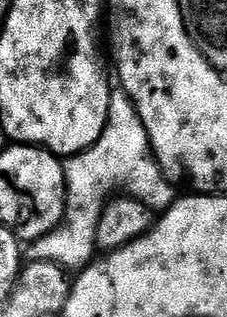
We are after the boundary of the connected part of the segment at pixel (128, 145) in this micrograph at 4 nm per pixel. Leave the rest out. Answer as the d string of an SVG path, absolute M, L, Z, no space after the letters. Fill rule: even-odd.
M121 90L112 91L101 138L97 138L95 145L84 152L66 157L63 173L66 180L66 213L53 231L26 247L25 256L29 262L53 261L68 270L86 268L97 252L95 235L103 205L112 199L116 190L145 202L145 206L153 210L165 210L177 199L176 185L163 177L163 171L151 153L149 134L145 134L145 126L133 102Z

